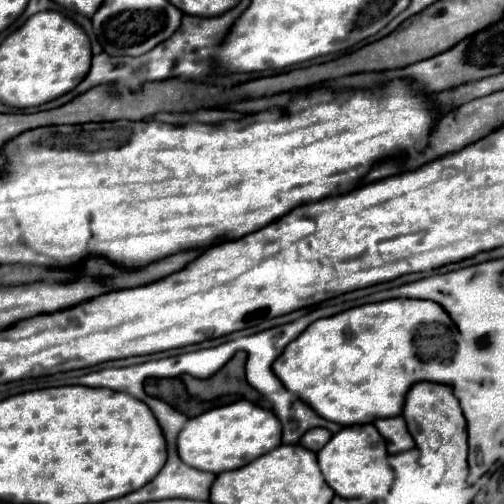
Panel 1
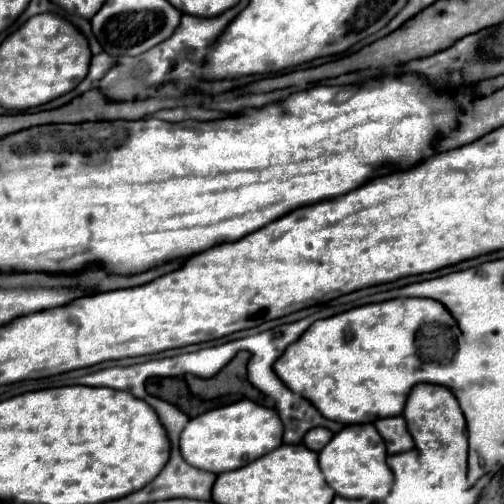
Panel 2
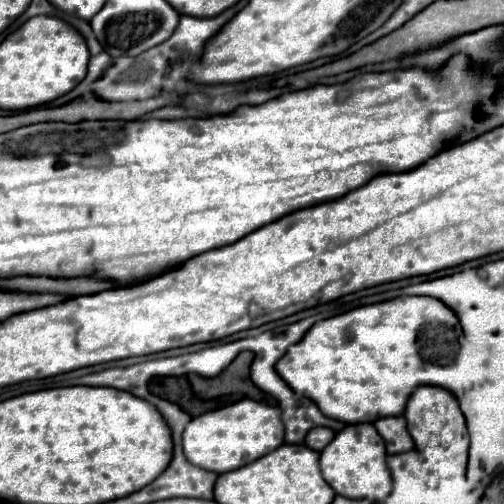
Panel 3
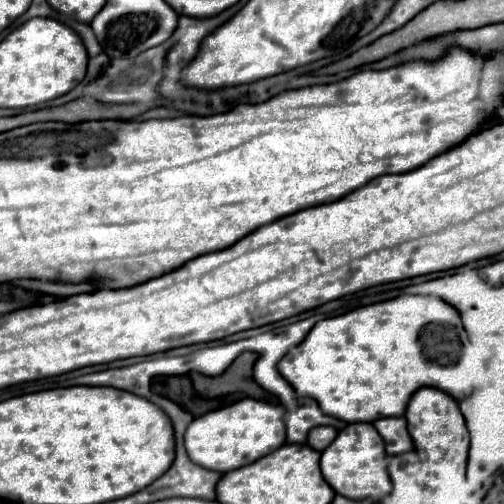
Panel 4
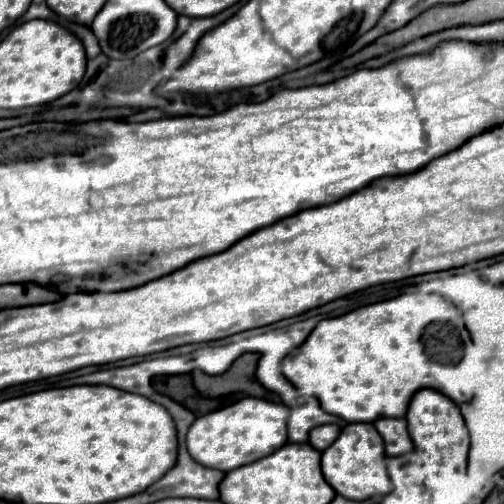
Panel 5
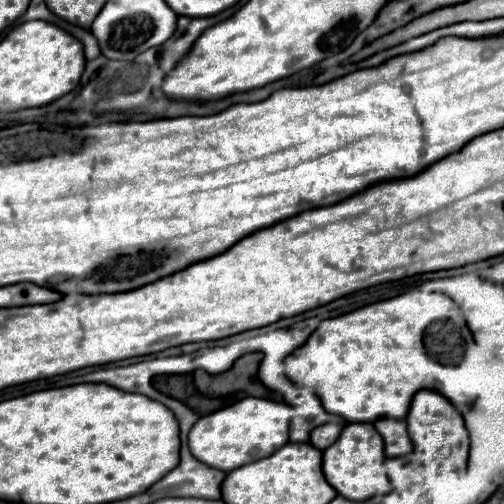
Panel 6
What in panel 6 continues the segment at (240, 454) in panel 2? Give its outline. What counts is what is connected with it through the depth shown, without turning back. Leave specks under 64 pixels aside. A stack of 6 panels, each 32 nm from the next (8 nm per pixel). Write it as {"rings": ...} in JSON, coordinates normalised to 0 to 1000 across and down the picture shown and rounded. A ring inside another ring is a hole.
{"rings":[[[480,790],[460,806],[437,810],[421,821],[397,825],[373,861],[373,885],[389,913],[417,929],[440,937],[476,929],[524,905],[536,905],[571,877],[571,833],[579,829],[579,810],[563,798],[540,798],[524,790]]]}

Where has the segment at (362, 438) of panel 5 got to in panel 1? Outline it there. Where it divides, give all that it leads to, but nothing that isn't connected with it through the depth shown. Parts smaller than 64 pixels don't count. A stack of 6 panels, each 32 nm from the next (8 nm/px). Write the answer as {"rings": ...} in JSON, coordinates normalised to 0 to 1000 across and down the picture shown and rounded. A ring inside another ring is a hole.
{"rings":[[[738,841],[687,845],[655,869],[655,877],[631,897],[631,921],[651,964],[683,988],[730,988],[754,992],[774,976],[782,937],[770,921],[766,873],[746,857]]]}

